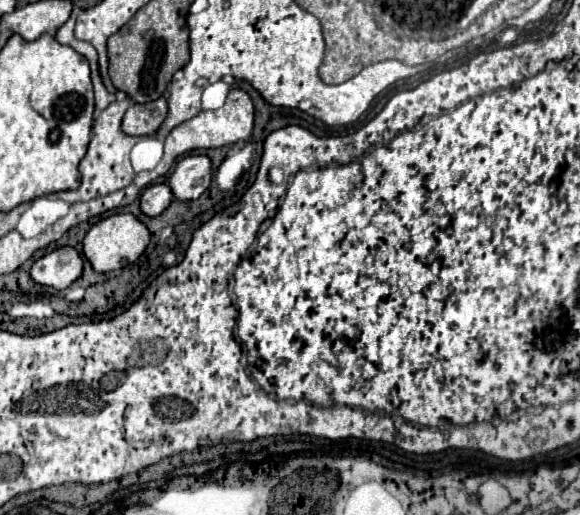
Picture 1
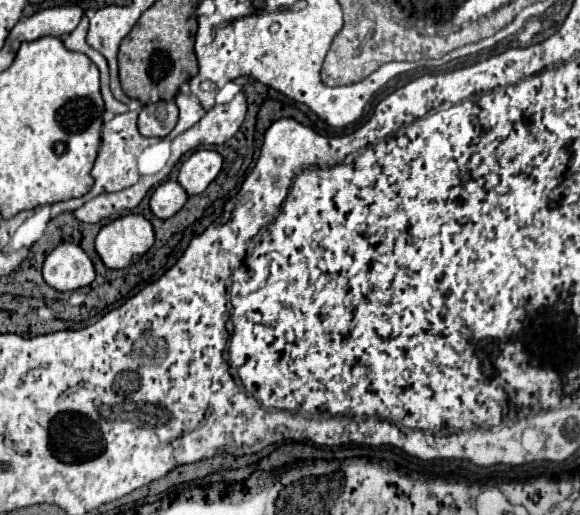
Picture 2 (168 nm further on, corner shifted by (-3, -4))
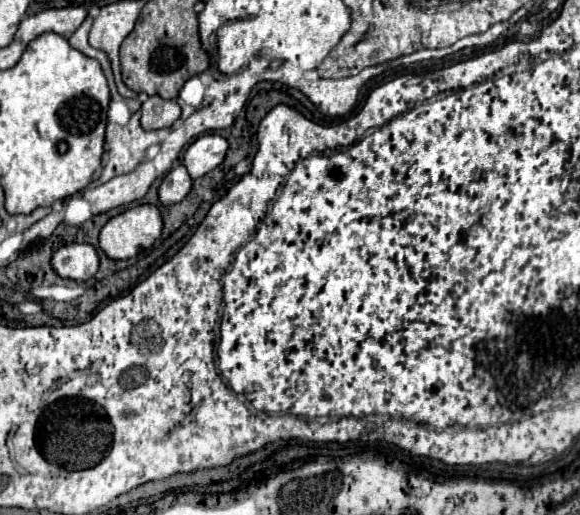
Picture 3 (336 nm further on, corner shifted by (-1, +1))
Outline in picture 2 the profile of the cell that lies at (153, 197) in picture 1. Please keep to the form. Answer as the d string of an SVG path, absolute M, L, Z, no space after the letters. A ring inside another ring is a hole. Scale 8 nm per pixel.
M167 180L155 188L151 194L151 210L157 218L171 218L187 202L187 192L177 180Z

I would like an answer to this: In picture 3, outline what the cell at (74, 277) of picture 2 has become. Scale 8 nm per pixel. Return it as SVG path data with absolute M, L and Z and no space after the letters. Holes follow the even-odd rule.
M67 243L53 253L51 267L59 277L85 283L97 273L99 257L89 243Z

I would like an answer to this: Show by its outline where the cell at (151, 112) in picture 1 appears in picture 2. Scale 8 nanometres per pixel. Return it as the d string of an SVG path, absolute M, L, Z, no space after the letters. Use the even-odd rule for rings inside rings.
M159 100L155 104L143 106L139 114L139 132L149 138L163 138L175 128L179 112L173 100Z

